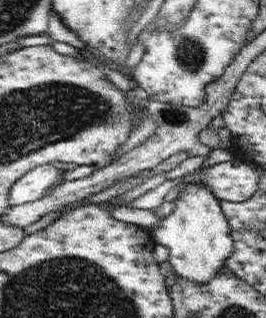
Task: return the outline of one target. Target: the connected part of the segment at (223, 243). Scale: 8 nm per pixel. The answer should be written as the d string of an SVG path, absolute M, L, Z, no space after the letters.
M203 183L186 185L174 197L175 208L154 228L153 240L169 249L169 261L178 277L204 283L214 277L233 252L231 229L219 199Z

